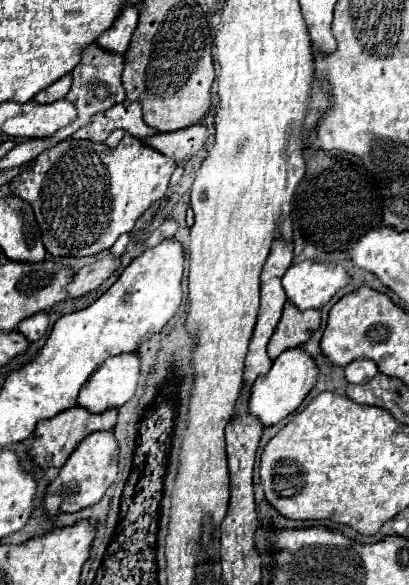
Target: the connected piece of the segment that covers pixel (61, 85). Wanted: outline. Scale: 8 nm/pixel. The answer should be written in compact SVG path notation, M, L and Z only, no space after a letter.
M68 73L68 75L60 77L56 83L48 85L44 91L36 93L34 99L40 101L40 103L52 103L52 101L58 101L58 99L64 99L66 93L70 91L70 85L72 85L72 75Z

